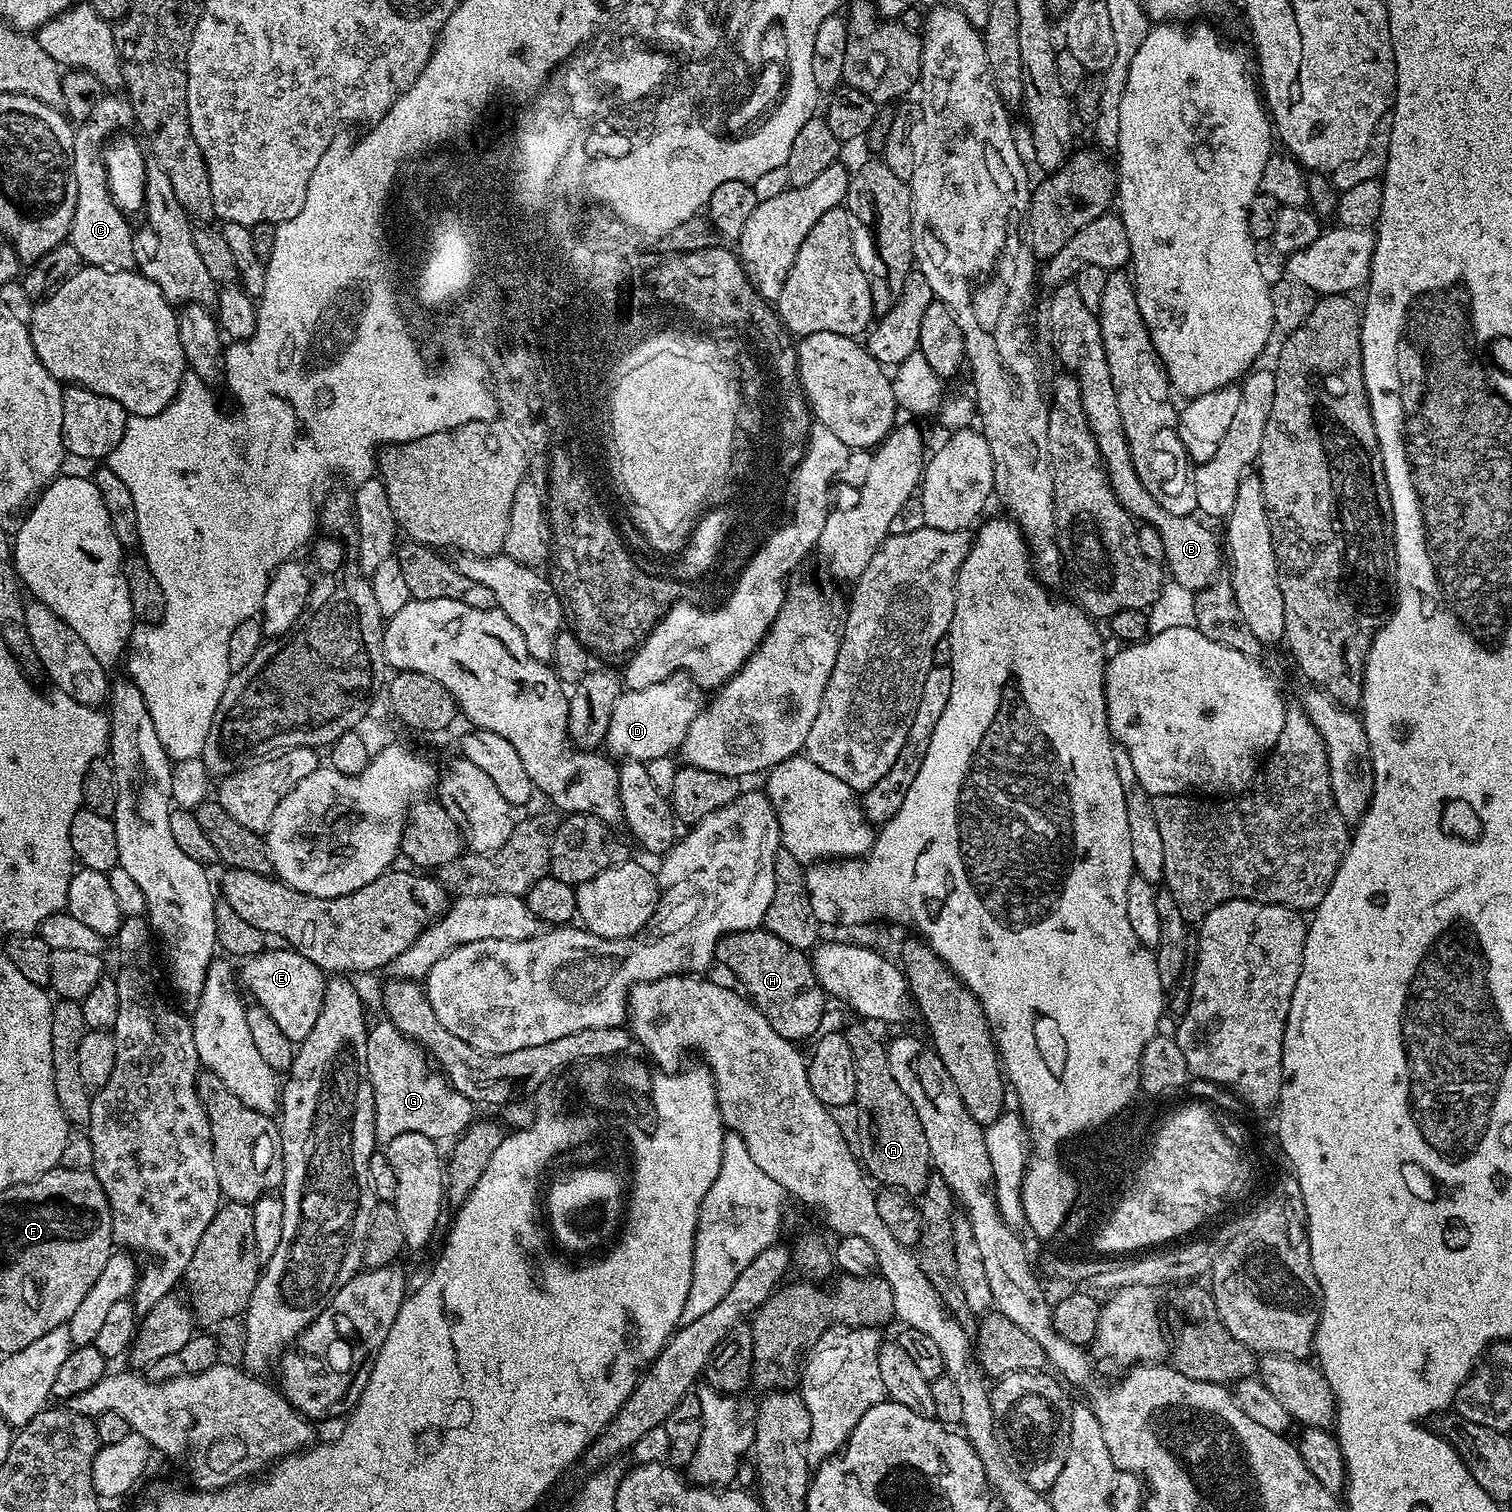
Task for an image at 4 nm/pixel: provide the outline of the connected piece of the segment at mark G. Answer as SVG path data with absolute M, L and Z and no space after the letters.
M384 1018L381 1024L373 1023L368 1030L366 1042L366 1064L370 1070L372 1089L374 1090L374 1106L376 1107L376 1139L387 1146L398 1134L426 1134L426 1138L437 1142L455 1141L456 1137L474 1122L474 1105L470 1098L458 1094L454 1086L449 1084L444 1073L435 1067L427 1052L395 1028L392 1021Z

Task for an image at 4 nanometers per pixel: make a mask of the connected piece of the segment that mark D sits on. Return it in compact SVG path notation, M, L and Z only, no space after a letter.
M677 674L660 684L646 686L646 690L621 691L618 702L614 702L610 726L603 743L607 755L620 762L647 762L654 758L672 756L686 738L690 722L694 722L698 711L698 703L691 696L692 688L694 681L691 675Z

